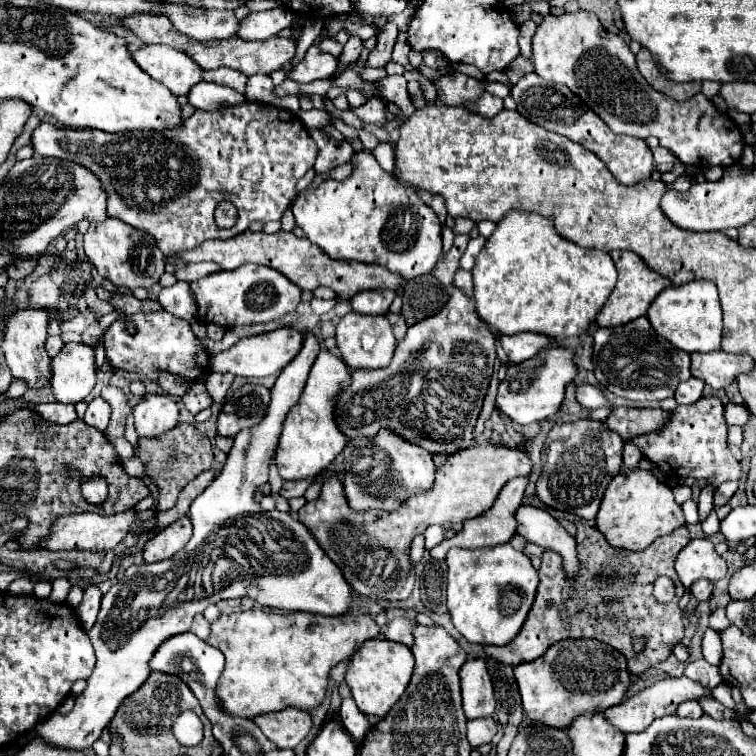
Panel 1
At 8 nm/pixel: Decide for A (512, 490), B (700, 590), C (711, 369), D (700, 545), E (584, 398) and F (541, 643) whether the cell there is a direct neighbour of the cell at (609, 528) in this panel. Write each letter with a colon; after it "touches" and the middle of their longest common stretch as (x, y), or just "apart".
A: apart
B: apart
C: apart
D: apart
E: apart
F: touches (626, 549)

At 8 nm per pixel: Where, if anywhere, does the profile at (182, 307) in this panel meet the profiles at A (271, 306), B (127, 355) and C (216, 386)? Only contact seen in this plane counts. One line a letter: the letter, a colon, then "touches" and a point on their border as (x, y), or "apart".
A: touches (194, 301)
B: touches (175, 316)
C: apart

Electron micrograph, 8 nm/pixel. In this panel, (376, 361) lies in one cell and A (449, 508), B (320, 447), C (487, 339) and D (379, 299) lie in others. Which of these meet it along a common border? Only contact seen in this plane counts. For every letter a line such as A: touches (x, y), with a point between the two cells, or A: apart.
A: apart
B: touches (345, 362)
C: touches (377, 368)
D: touches (367, 314)

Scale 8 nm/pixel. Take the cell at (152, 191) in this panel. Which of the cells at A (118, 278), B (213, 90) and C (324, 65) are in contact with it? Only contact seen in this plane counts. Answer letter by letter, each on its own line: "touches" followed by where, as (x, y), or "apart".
A: touches (142, 232)
B: touches (219, 106)
C: apart

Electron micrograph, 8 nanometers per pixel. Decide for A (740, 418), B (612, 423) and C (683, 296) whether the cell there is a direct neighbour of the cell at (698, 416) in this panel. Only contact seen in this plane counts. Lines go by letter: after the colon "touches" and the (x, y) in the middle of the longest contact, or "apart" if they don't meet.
A: touches (723, 416)
B: touches (654, 430)
C: apart

